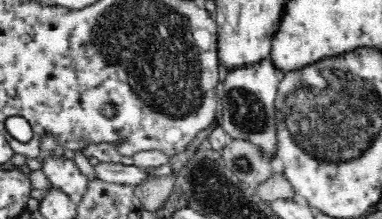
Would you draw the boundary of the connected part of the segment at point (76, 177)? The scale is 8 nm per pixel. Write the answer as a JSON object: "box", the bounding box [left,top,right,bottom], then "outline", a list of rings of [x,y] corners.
{"box":[42,152,88,196],"outline":[[[69,152],[60,157],[46,157],[42,161],[42,171],[52,186],[64,191],[68,196],[86,192],[88,177],[78,169]]]}

